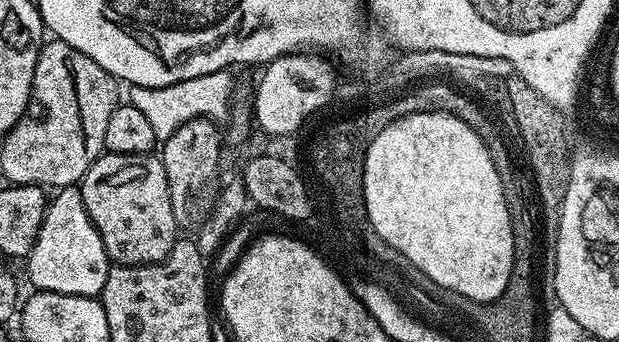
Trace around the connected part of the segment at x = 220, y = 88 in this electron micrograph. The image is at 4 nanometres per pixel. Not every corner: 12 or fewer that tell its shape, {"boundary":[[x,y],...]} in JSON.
{"boundary":[[222,69],[169,87],[130,86],[162,143],[198,117],[216,123],[235,85]]}

